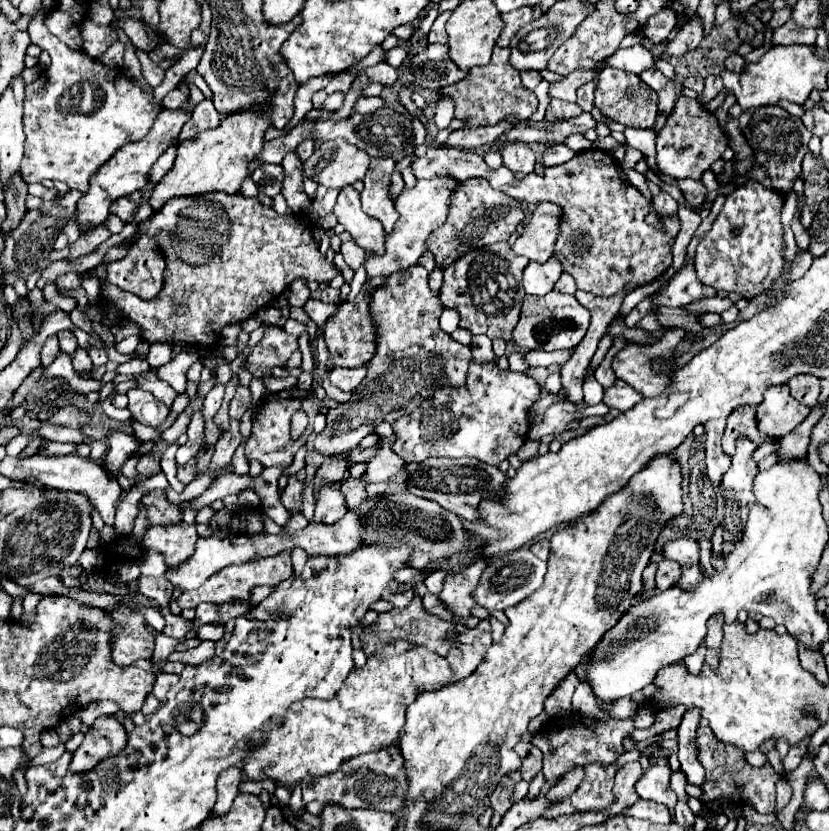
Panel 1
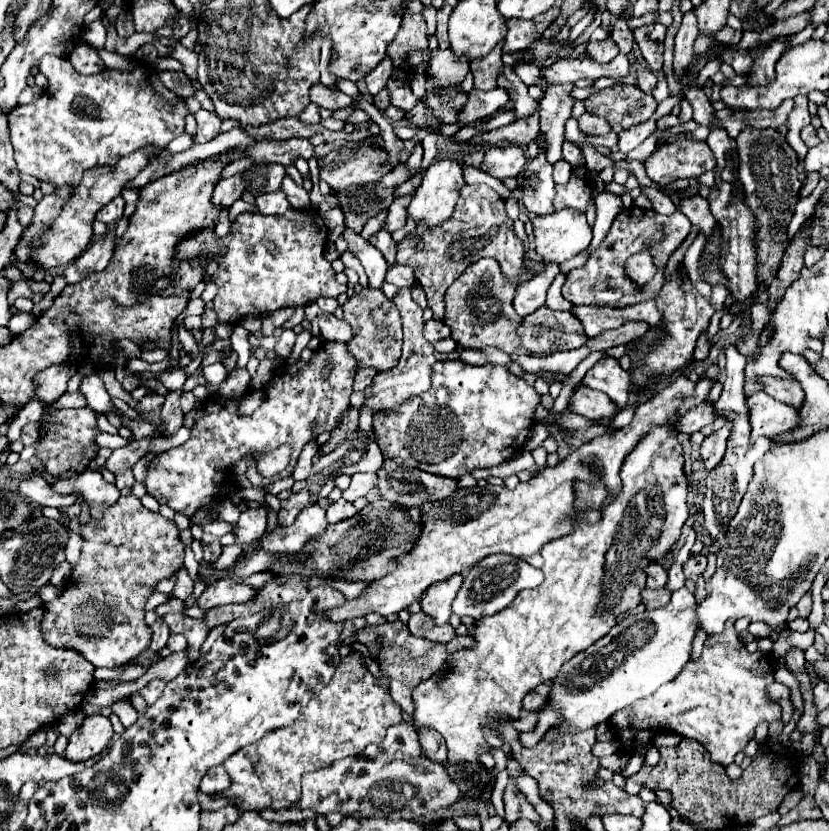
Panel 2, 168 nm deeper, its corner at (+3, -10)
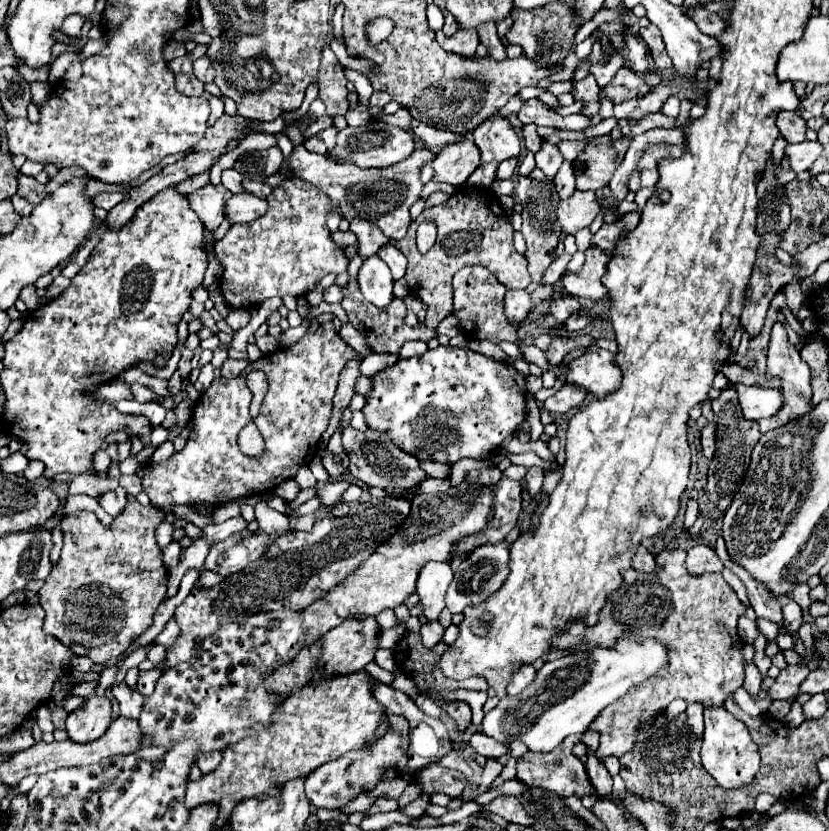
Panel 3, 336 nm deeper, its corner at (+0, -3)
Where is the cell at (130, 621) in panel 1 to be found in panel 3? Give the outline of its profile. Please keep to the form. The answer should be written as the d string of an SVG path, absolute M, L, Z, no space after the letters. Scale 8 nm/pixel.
M135 497L127 499L129 503L125 511L113 521L111 527L103 527L89 511L71 513L61 519L61 557L45 579L45 585L39 589L41 607L45 611L45 633L51 633L75 655L89 657L97 665L111 657L119 657L131 641L151 625L157 605L167 597L169 573L163 563L163 553L155 541L155 529L165 515L153 505L141 505Z

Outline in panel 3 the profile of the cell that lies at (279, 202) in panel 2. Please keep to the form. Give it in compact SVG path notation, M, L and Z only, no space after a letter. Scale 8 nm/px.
M245 193L233 195L225 203L225 219L229 219L231 223L249 223L249 221L261 217L265 211L267 211L265 199L245 195Z

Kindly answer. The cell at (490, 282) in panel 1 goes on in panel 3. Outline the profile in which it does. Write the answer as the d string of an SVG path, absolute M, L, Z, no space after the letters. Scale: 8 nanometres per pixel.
M469 265L457 271L453 277L453 289L455 289L455 315L461 319L461 327L473 337L473 339L487 339L493 343L499 341L513 341L517 343L517 327L509 327L505 323L505 313L501 311L501 299L505 297L505 287L495 279L495 275L489 275L485 267Z

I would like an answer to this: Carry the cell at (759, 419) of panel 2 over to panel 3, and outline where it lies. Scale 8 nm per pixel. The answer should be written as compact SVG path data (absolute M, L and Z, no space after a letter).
M733 385L733 389L739 395L739 405L745 415L745 419L757 421L763 417L773 417L777 409L781 409L781 391L779 389L767 389L759 385Z

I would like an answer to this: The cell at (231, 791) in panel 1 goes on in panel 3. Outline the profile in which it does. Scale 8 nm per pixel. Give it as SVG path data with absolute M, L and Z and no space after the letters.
M213 751L213 753L197 753L197 767L201 769L201 773L215 771L219 763L221 763L221 753L219 751Z

